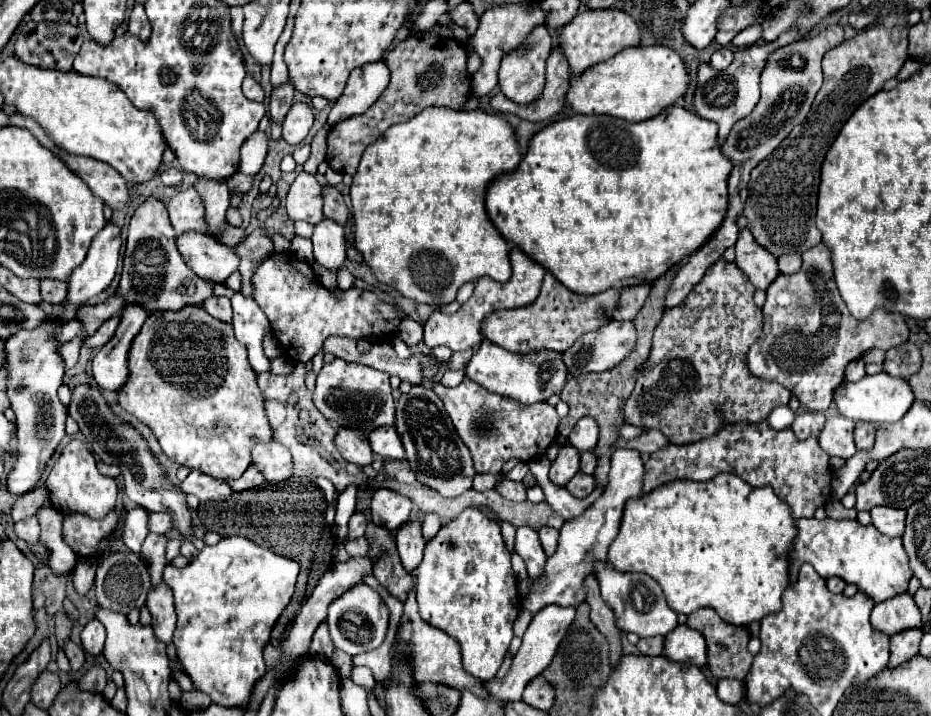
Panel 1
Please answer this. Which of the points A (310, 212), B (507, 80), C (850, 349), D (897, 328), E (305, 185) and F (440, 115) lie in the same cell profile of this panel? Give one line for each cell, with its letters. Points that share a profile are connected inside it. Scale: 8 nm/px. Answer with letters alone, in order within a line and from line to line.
A E
B
C D
F

